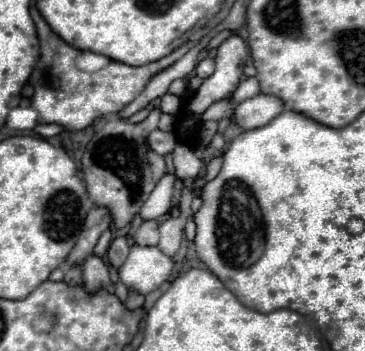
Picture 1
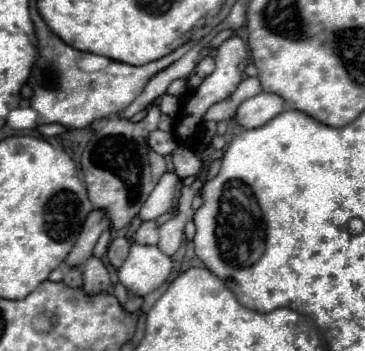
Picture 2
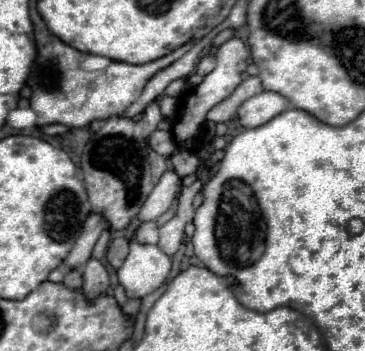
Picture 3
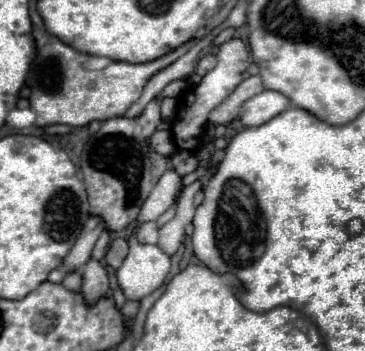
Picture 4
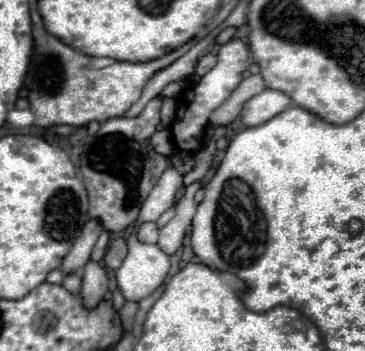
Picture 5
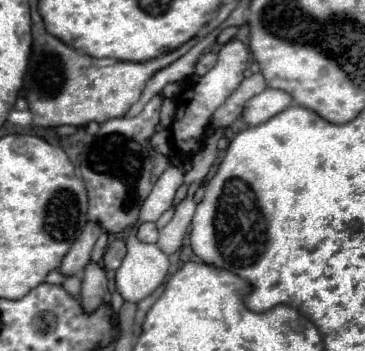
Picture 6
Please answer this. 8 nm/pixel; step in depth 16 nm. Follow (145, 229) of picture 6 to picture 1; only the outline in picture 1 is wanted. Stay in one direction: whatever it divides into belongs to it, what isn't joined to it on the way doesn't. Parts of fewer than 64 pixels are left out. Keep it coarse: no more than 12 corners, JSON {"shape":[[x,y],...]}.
{"shape":[[142,222],[134,234],[140,246],[158,244],[156,222]]}

